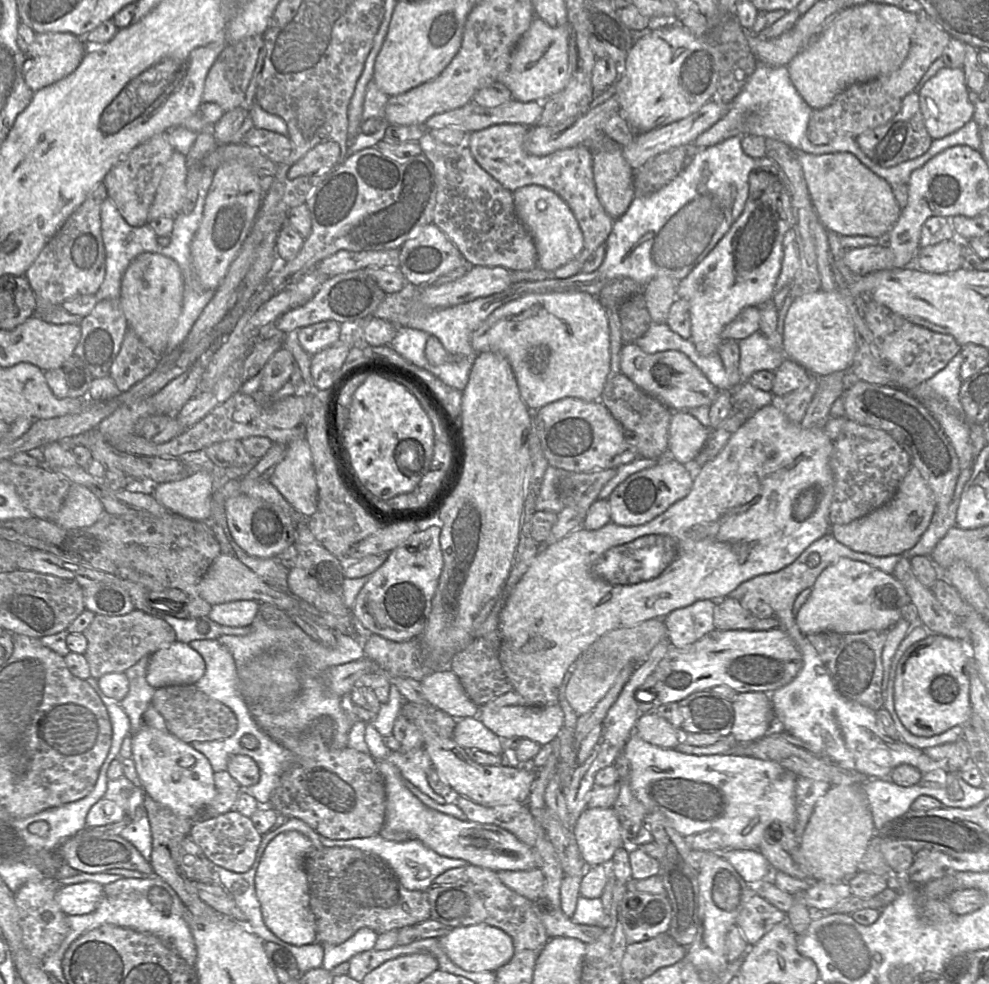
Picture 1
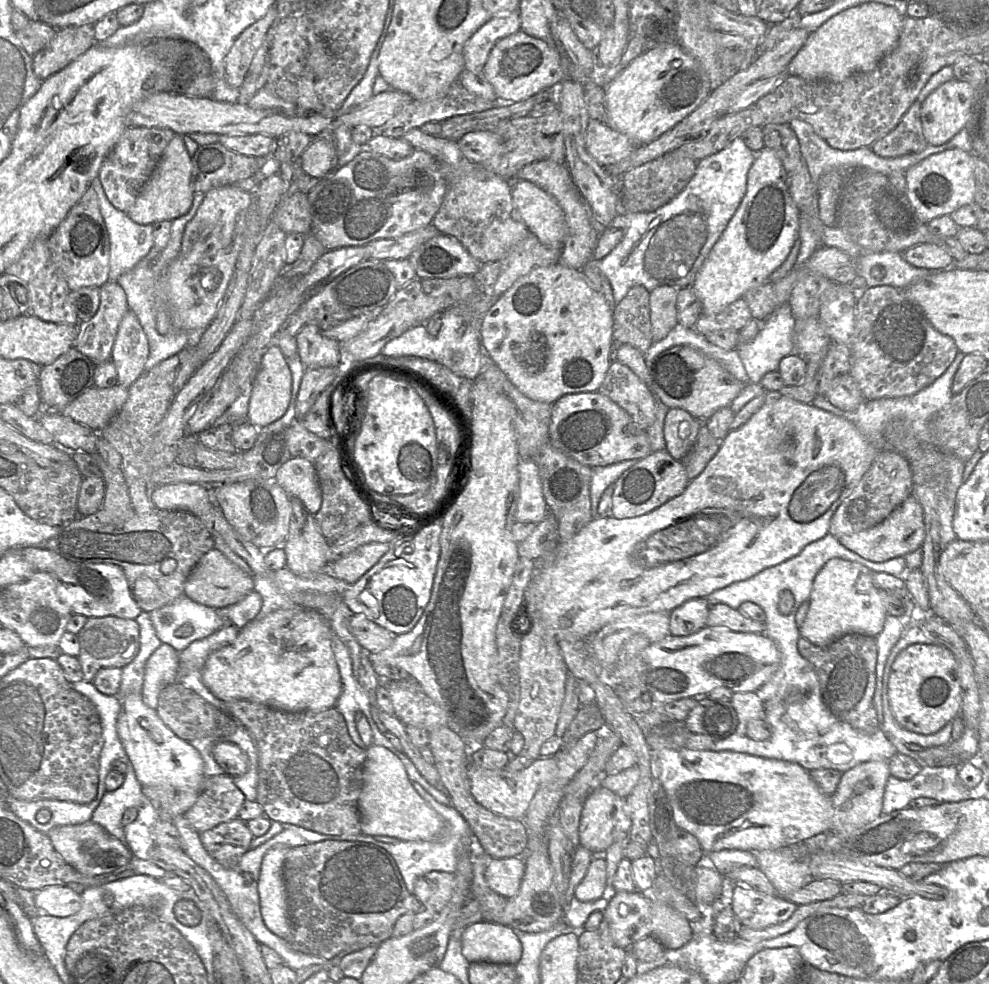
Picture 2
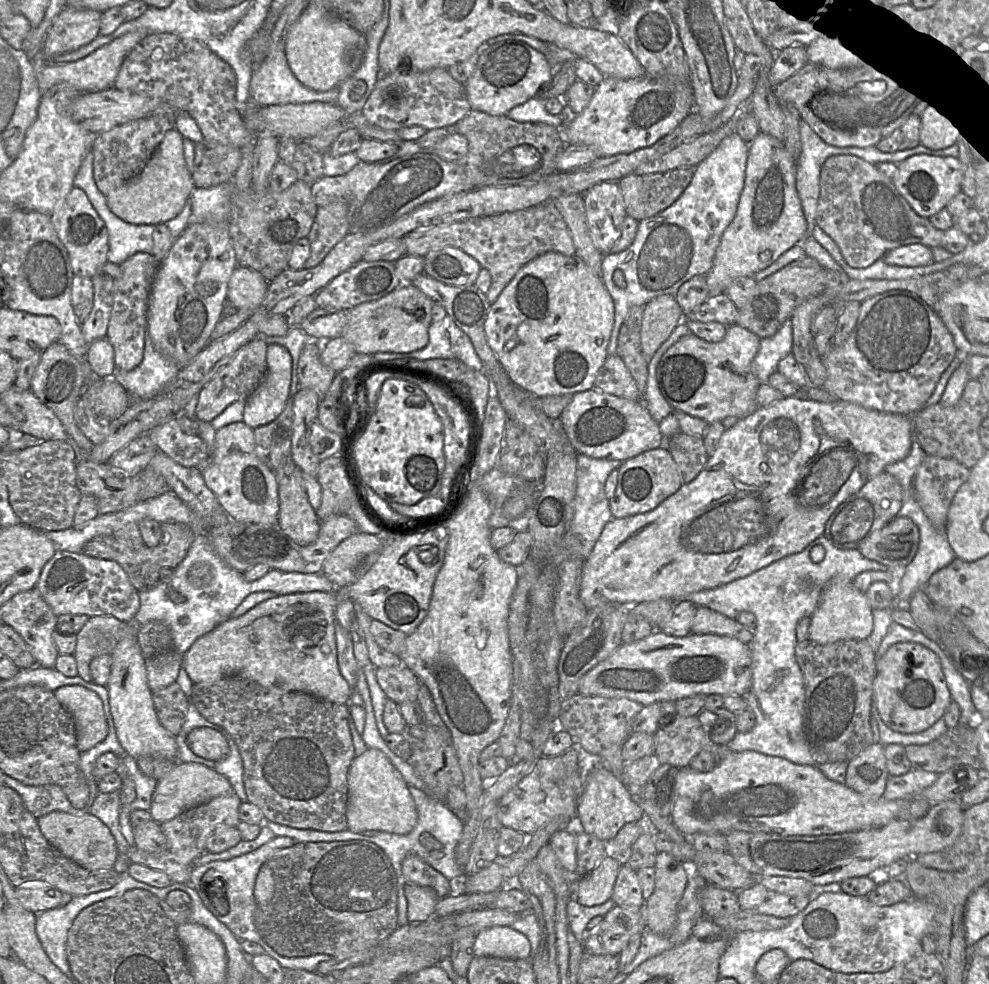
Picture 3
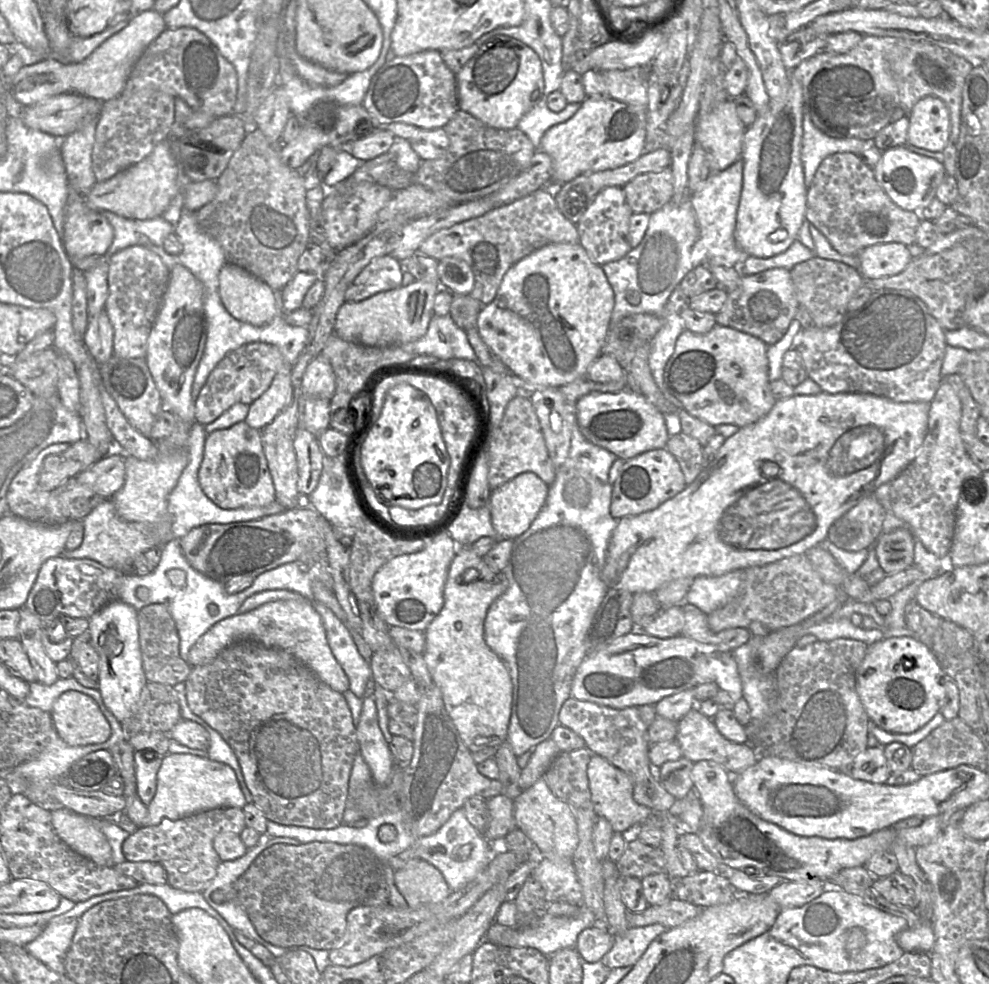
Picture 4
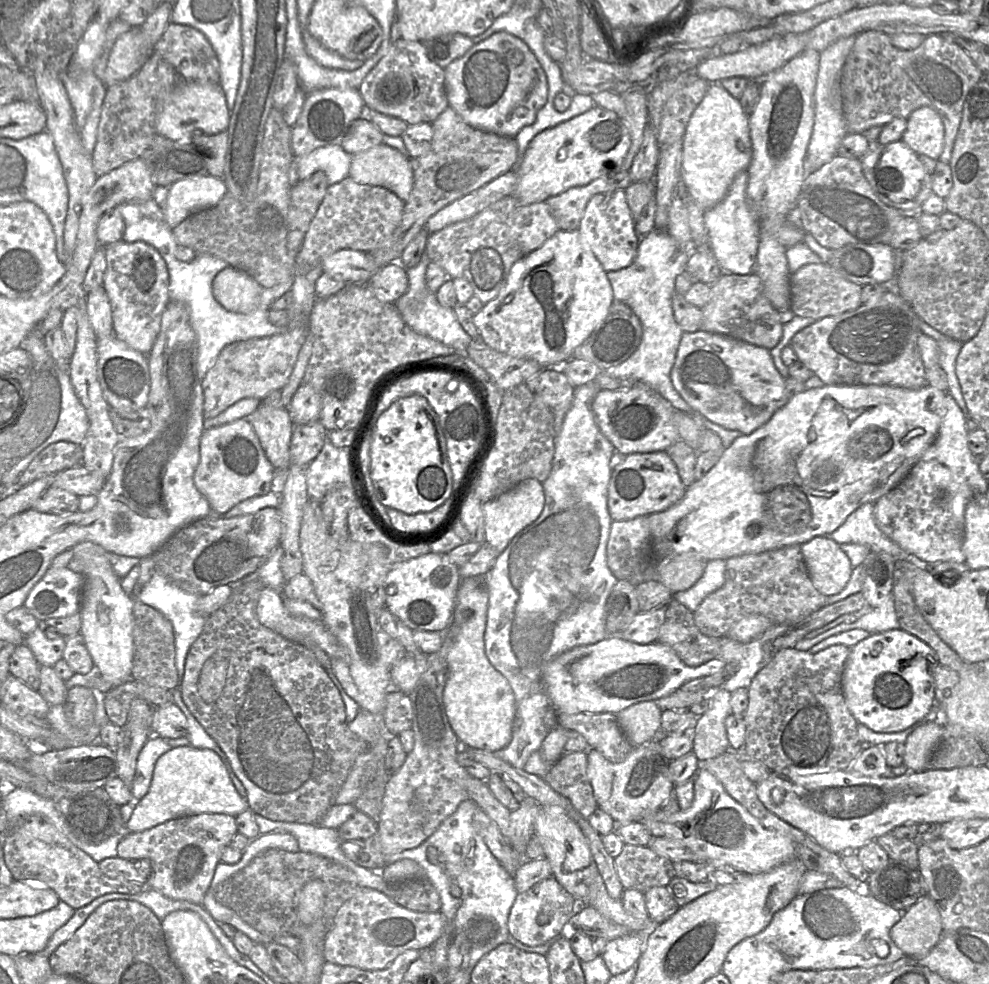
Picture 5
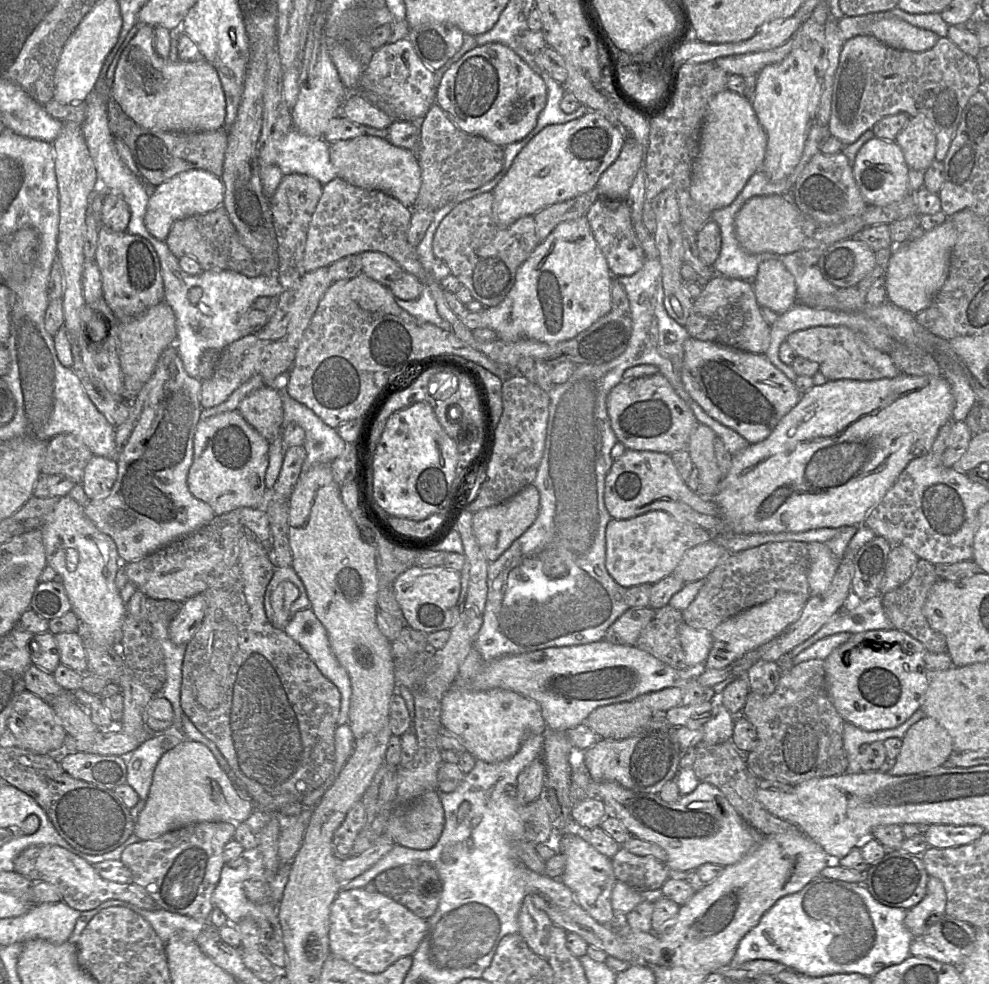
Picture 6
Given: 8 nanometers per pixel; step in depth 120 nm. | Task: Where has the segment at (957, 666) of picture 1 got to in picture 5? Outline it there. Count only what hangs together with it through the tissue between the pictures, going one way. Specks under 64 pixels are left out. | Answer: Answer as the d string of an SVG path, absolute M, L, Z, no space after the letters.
M899 629L871 633L850 647L842 675L842 690L846 705L858 723L882 733L899 732L923 719L935 705L934 670L939 661L933 649L924 641Z

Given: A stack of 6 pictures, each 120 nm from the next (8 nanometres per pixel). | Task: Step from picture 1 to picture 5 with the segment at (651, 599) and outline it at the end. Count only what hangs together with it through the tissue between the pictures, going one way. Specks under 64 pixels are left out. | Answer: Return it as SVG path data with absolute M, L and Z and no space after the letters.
M825 385L799 393L779 409L761 428L749 435L740 435L730 447L724 450L719 462L701 479L687 487L684 497L670 508L648 515L651 531L652 557L658 565L674 555L696 553L707 561L756 554L785 546L799 544L817 536L826 536L840 527L850 514L865 503L875 503L881 496L892 490L907 475L935 441L944 415L944 399L947 391L931 385L908 389L890 385Z

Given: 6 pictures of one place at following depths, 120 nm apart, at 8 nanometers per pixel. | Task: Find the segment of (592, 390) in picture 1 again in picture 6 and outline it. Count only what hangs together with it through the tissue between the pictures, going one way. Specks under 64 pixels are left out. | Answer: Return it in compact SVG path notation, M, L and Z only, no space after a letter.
M584 215L560 223L538 244L518 268L514 285L500 304L485 307L477 313L469 312L461 321L472 331L489 328L497 334L498 339L508 342L532 339L554 344L576 337L605 316L611 310L611 291L612 273Z

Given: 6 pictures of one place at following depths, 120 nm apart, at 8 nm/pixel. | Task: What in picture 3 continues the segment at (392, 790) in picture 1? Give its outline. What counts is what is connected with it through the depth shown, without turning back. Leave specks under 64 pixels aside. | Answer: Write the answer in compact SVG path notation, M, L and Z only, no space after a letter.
M368 748L355 757L348 771L348 801L346 810L348 829L407 834L416 825L417 807L409 786L389 758L377 748Z

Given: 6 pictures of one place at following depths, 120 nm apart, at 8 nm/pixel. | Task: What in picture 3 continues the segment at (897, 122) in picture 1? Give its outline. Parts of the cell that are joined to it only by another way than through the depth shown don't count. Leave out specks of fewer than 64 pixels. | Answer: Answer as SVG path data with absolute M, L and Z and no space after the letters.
M916 110L906 111L906 121L889 136L881 139L876 147L882 152L897 152L915 148L920 143L919 118Z

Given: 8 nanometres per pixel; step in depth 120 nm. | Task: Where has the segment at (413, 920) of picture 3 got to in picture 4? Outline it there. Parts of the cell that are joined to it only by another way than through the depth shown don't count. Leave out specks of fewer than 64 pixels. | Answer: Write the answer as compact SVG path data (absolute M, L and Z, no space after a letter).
M421 858L408 861L394 872L394 883L409 908L442 902L451 894L442 874Z

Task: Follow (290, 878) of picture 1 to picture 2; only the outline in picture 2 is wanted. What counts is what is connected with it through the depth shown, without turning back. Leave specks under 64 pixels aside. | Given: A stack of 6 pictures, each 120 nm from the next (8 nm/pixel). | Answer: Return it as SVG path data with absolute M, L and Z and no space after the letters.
M277 845L263 857L258 877L260 912L267 928L285 939L290 933L287 893L283 865L290 848Z

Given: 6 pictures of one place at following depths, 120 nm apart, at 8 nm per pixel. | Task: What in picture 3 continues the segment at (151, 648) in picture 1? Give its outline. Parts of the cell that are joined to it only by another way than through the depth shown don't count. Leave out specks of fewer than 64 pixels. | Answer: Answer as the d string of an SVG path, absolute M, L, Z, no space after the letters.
M112 616L90 617L76 634L73 656L78 676L91 683L90 662L100 655L110 655L119 640L125 636L127 622Z

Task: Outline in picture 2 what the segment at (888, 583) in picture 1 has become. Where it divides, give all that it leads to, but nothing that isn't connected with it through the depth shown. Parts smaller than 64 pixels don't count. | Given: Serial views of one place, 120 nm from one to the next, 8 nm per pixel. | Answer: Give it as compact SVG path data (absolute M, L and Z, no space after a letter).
M841 558L830 559L816 575L809 598L809 610L799 628L800 636L818 646L825 646L846 634L862 634L876 637L883 629L887 616L883 600L883 589L873 583L873 572L866 566Z

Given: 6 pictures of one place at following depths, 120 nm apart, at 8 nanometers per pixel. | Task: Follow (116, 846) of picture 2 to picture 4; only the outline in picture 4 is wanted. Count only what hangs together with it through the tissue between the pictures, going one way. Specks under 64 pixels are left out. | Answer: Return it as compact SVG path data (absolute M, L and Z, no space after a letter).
M65 808L51 812L53 828L65 844L97 865L111 867L111 847L105 835L93 823L94 819Z

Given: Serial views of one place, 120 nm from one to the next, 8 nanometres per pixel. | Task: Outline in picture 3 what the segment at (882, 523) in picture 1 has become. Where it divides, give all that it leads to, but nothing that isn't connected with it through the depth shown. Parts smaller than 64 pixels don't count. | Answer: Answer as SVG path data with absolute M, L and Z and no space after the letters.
M896 516L863 541L860 553L888 569L905 568L914 558L919 545L919 529L906 516Z

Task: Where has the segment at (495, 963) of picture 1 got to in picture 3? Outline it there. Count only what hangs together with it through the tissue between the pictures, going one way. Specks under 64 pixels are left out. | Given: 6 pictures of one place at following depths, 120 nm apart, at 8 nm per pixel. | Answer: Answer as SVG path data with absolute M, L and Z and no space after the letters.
M497 926L477 933L474 956L492 956L509 959L528 959L530 943L527 937L511 926Z

